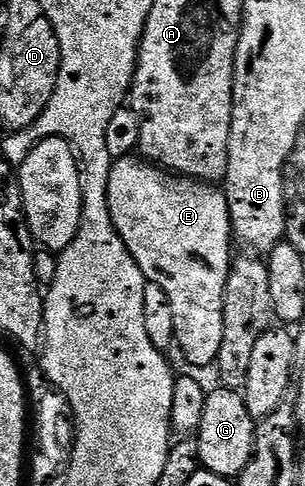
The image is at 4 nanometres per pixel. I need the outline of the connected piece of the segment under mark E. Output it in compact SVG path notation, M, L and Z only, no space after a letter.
M130 155L114 160L107 183L107 203L111 219L135 263L143 271L146 282L163 287L171 299L175 315L176 348L181 349L185 361L197 369L205 369L216 362L223 343L223 303L231 268L229 244L235 234L229 218L229 204L224 192L216 184L174 175L140 156Z

